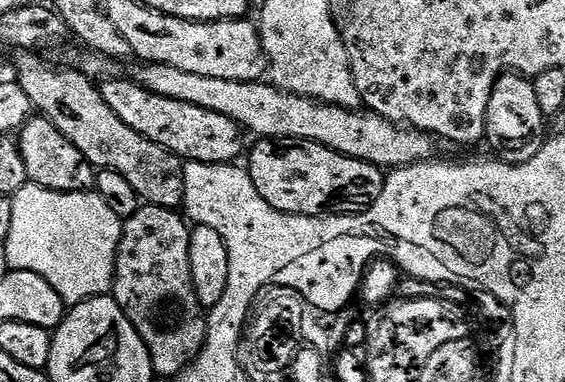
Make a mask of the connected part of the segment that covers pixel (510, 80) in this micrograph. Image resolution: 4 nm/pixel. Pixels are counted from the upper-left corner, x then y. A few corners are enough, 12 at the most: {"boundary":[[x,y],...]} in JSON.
{"boundary":[[503,73],[487,103],[487,145],[525,165],[546,143],[532,80]]}

